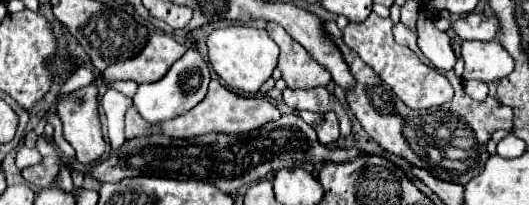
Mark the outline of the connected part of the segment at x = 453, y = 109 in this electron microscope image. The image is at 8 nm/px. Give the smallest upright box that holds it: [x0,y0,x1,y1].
[324,21,512,185]

